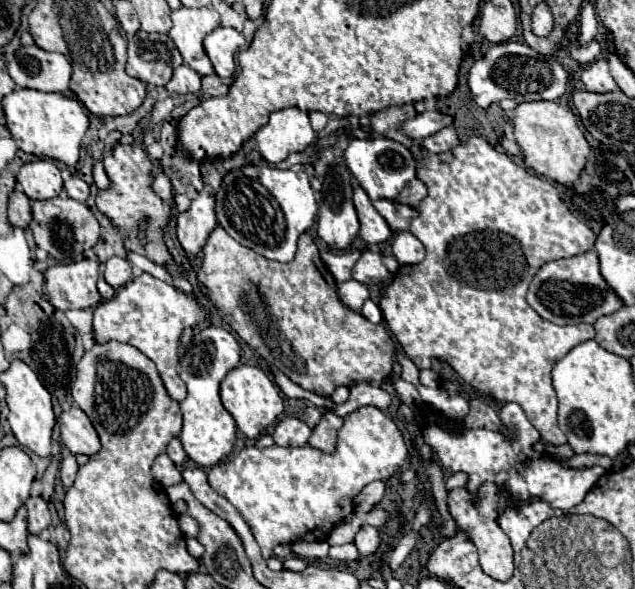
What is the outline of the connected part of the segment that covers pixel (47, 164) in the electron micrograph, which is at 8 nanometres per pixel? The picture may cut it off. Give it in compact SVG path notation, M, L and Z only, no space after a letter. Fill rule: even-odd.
M33 160L21 166L17 182L31 200L49 200L61 194L63 180L51 160Z

